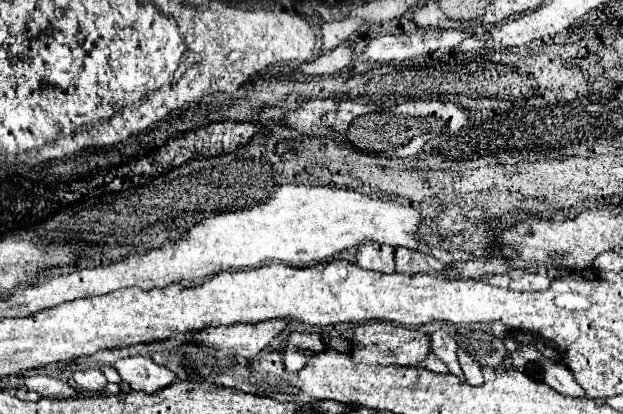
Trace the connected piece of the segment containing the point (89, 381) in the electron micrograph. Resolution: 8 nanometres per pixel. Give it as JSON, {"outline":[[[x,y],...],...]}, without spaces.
{"outline":[[[97,369],[77,370],[73,374],[73,380],[79,388],[87,390],[87,392],[103,392],[103,388],[107,386],[107,378],[103,376],[103,372]]]}

